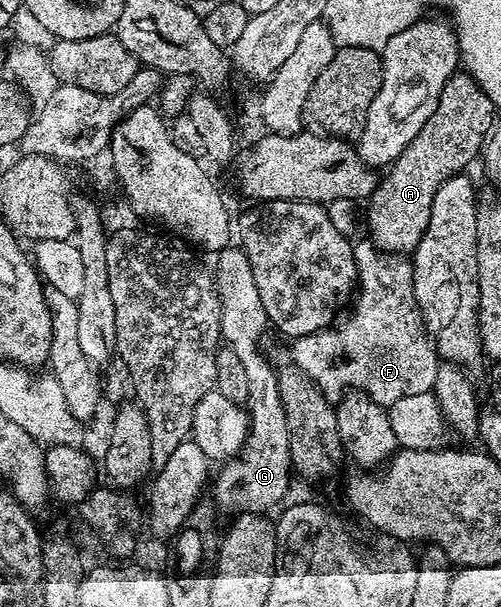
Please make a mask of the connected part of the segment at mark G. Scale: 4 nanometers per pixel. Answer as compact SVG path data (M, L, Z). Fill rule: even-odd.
M239 246L222 248L216 258L217 262L213 264L214 287L221 306L222 341L237 354L249 379L249 398L245 405L249 419L248 438L241 457L234 457L224 464L229 468L239 468L239 480L235 480L235 488L243 488L243 504L239 504L239 514L259 514L281 501L289 490L293 477L291 435L281 402L279 375L274 365L265 360L259 346L269 323L255 285L250 260Z

